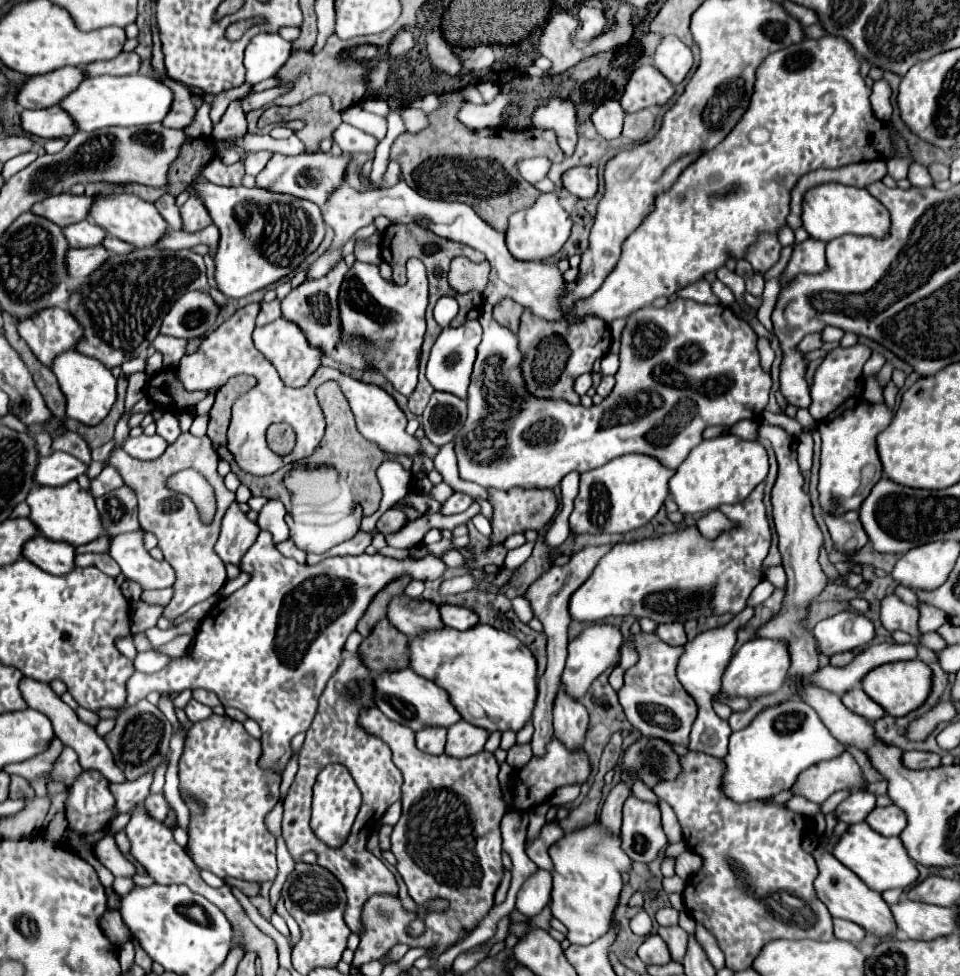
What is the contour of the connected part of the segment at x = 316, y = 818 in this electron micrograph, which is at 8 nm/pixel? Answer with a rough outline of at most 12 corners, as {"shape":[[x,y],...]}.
{"shape":[[341,764],[323,768],[311,828],[329,848],[345,844],[361,792]]}

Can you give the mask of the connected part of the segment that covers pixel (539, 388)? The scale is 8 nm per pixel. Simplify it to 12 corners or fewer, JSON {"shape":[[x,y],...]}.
{"shape":[[523,312],[519,348],[531,394],[579,404],[583,372],[611,346],[603,320],[569,326]]}

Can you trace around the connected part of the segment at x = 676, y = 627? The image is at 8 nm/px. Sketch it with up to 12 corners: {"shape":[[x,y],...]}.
{"shape":[[679,622],[659,624],[657,636],[665,644],[687,644]]}

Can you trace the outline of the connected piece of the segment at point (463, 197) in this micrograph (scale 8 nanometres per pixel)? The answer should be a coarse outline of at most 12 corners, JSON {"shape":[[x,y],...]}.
{"shape":[[463,100],[401,134],[391,160],[421,196],[495,230],[541,194],[515,170],[535,128],[469,130]]}

